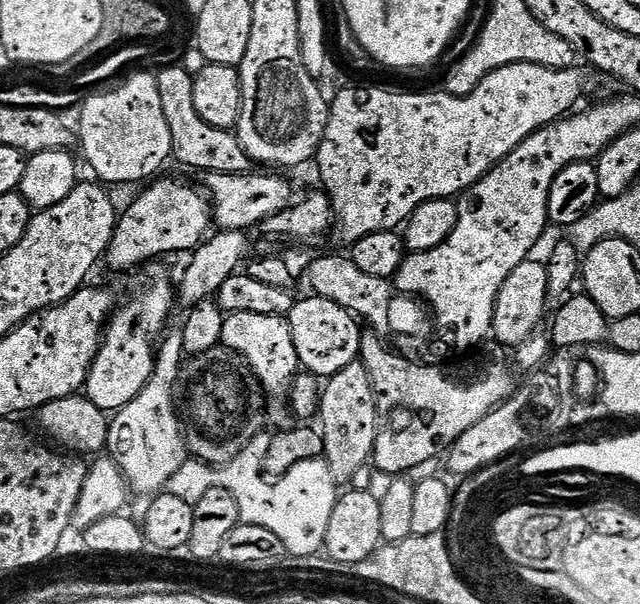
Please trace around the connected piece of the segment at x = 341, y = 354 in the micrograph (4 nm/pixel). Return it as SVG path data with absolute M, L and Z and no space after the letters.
M311 294L309 298L299 298L290 310L288 318L292 341L296 341L298 361L305 370L307 367L314 375L331 377L359 358L364 331L358 328L359 320L336 305L336 301L328 301L316 294Z

